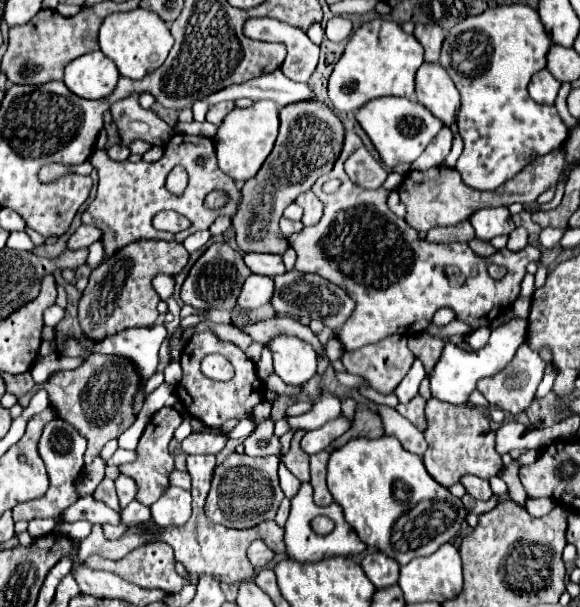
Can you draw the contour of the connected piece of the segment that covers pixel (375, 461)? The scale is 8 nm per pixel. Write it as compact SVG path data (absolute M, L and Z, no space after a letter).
M382 436L376 440L356 438L344 444L342 448L334 450L328 462L328 488L334 500L342 506L346 522L356 530L360 540L366 546L374 546L376 550L394 558L396 562L400 562L400 566L408 564L414 556L400 556L392 548L392 542L390 542L392 526L402 514L408 514L418 502L436 498L436 500L446 500L456 506L456 520L442 534L436 534L438 544L430 548L430 554L436 552L442 544L450 542L458 534L462 522L468 516L468 510L464 508L462 500L452 496L448 488L440 486L424 468L422 458L418 454L404 450L402 444L392 436Z

